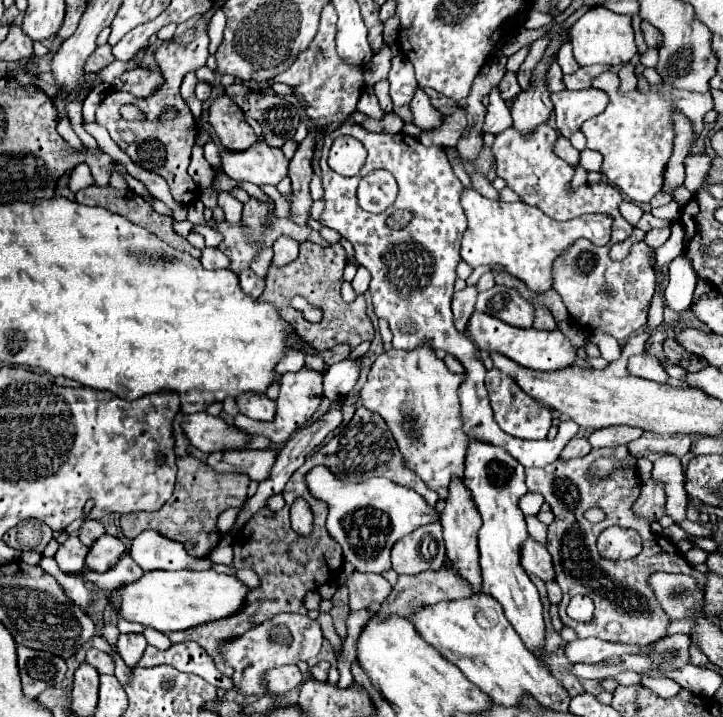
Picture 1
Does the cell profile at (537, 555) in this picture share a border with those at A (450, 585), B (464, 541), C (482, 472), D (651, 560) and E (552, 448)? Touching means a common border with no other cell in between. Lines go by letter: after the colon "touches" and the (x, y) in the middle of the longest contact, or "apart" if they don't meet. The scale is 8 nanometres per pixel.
A: apart
B: apart
C: touches (520, 556)
D: touches (551, 561)
E: apart

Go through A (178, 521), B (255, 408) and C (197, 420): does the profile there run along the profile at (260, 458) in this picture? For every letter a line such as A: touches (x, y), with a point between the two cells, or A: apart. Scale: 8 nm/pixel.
A: touches (227, 473)
B: apart
C: touches (227, 448)

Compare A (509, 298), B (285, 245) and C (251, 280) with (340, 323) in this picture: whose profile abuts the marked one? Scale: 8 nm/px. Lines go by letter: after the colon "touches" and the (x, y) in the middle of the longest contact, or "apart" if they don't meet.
A: apart
B: touches (292, 261)
C: touches (263, 289)

